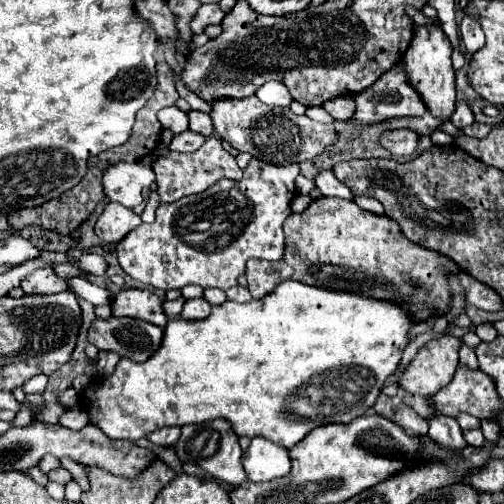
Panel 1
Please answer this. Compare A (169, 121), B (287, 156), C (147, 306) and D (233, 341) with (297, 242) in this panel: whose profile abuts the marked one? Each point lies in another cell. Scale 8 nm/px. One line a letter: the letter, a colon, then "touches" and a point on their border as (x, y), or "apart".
A: apart
B: apart
C: apart
D: touches (342, 290)

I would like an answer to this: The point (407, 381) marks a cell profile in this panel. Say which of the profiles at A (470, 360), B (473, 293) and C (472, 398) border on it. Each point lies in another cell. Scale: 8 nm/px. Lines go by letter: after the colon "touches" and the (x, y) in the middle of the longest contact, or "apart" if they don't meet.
A: touches (458, 355)
B: apart
C: touches (446, 384)

